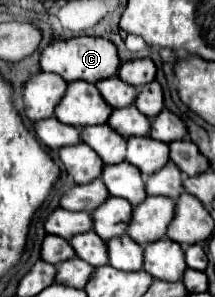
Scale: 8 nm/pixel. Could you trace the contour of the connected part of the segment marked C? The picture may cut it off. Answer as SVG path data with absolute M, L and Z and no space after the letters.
M79 36L71 40L55 40L41 52L41 68L43 72L55 72L67 82L85 80L85 82L99 82L105 78L111 78L119 70L119 54L117 46L111 40L105 38L91 38L91 36Z

